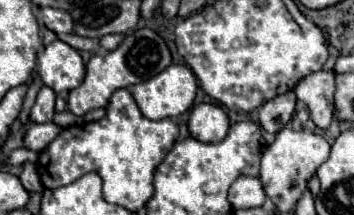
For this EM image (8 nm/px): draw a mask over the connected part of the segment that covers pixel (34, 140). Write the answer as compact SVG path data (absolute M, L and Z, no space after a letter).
M45 122L45 124L33 124L25 130L25 146L29 150L41 152L43 148L47 148L47 144L51 140L57 138L57 134L61 132L61 126L57 126L55 122Z

